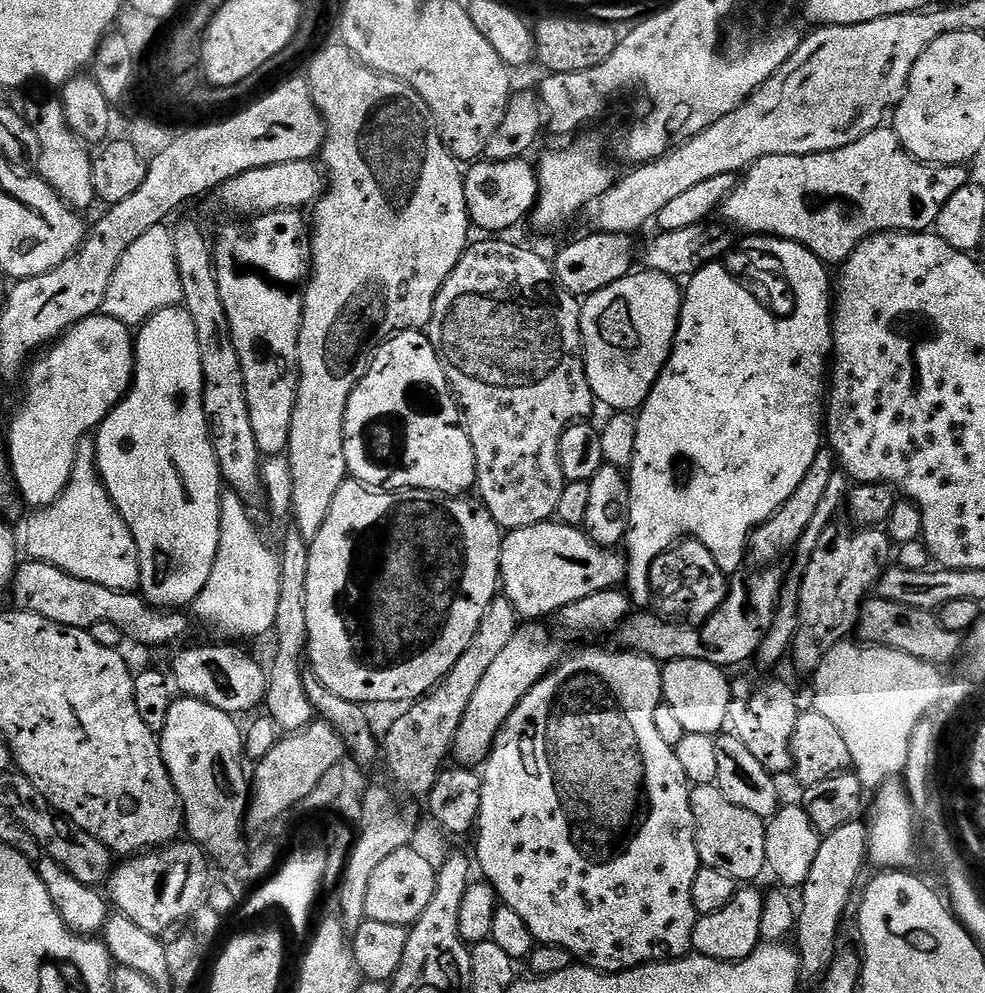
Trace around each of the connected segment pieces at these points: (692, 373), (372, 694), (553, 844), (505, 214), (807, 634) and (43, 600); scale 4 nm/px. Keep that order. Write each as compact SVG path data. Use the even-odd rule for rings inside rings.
M799 244L796 248L796 262L798 262L796 293L800 295L800 312L792 316L783 318L774 316L763 303L752 304L752 296L736 288L731 271L725 265L723 268L723 263L720 262L706 264L698 269L687 281L688 288L686 284L683 289L684 304L680 308L676 341L658 382L654 382L646 402L638 409L638 415L635 417L637 438L634 443L633 460L626 472L630 490L630 510L628 511L628 532L624 536L623 543L628 544L626 591L633 605L640 606L644 595L646 597L649 595L648 575L654 558L658 558L658 554L662 554L667 548L671 548L673 544L685 538L702 542L702 546L706 546L706 550L714 554L714 562L718 562L718 566L725 574L739 573L746 564L746 549L752 531L760 524L765 524L784 505L786 498L790 498L790 494L798 490L798 482L806 478L806 470L810 470L822 446L822 421L826 416L826 369L829 367L832 354L834 284L833 281L828 281L829 269L805 244ZM676 460L685 460L692 467L692 473L689 474L688 481L684 485L676 484Z
M351 478L345 480L342 486L338 486L338 494L334 494L334 503L330 506L330 514L326 514L326 522L322 522L322 530L310 542L308 553L310 554L310 570L306 570L306 626L308 627L308 647L306 649L306 660L310 665L311 671L315 673L317 679L329 688L340 698L348 699L352 703L363 706L370 704L400 704L405 702L415 702L421 696L428 695L441 680L447 676L450 669L456 665L458 658L467 650L486 610L492 605L492 601L497 599L498 585L500 582L500 542L502 539L502 530L494 522L494 518L489 514L488 509L480 503L479 499L462 496L442 496L434 492L423 492L422 490L373 490L360 483L359 480Z
M584 648L581 652L574 653L573 656L565 655L551 671L548 671L528 691L526 696L518 702L514 712L506 718L506 722L500 728L500 733L496 736L492 753L488 755L488 759L482 765L482 779L480 782L482 786L482 802L480 803L480 819L478 821L478 833L480 832L480 837L476 840L476 856L474 852L475 863L478 865L478 868L484 871L483 879L492 885L499 903L505 908L516 911L521 916L522 922L526 922L526 926L530 926L530 934L536 941L541 945L553 944L554 946L558 946L562 950L569 952L581 965L596 968L599 972L625 972L643 964L659 964L661 960L680 960L693 951L692 935L696 929L698 917L694 910L692 887L694 886L694 878L698 874L698 870L702 867L700 855L698 854L698 846L696 845L696 823L694 822L694 814L692 813L692 793L689 788L689 782L682 770L682 762L678 762L678 754L675 747L667 744L658 735L658 730L654 723L654 710L658 710L658 706L664 698L661 665L657 661L650 659L649 656L640 655L639 652L619 651L607 652L604 648Z
M521 158L494 162L481 159L471 165L472 169L464 172L464 193L466 194L466 210L468 219L473 225L481 228L484 234L504 234L507 228L516 228L523 220L527 221L536 210L536 199L540 193L540 177L531 159Z
M876 526L847 527L827 528L822 538L818 538L810 566L802 570L798 602L800 617L790 647L791 663L800 674L815 674L828 651L853 635L860 607L871 593L868 591L879 585L882 575L880 556L886 555L888 548L890 552L887 531Z
M31 558L25 559L24 561L17 567L16 573L12 575L12 586L10 589L10 600L19 611L21 612L29 612L30 614L42 614L42 618L50 618L50 622L58 622L62 626L70 626L71 628L82 628L85 630L89 630L90 628L97 626L100 622L110 622L111 625L116 626L118 630L121 631L123 639L125 641L130 642L133 640L136 644L141 644L144 648L160 648L163 644L176 644L180 639L183 638L184 635L188 632L188 620L183 615L185 614L180 610L165 610L163 608L157 608L148 603L147 600L144 599L143 595L137 594L136 592L119 592L118 590L110 590L106 586L98 586L98 582L90 582L89 580L83 580L82 578L74 578L70 574L66 574L62 570L58 570L52 564L43 564L41 560L33 560Z

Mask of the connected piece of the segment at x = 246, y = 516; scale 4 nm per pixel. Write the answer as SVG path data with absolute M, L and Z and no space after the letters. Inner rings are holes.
M228 490L220 497L220 541L214 570L194 602L196 616L224 636L264 636L273 631L278 618L280 557L264 541L252 521L249 505Z

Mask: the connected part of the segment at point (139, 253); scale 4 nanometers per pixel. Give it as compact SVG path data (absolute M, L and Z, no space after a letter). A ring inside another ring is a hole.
M161 226L146 230L134 246L122 254L110 286L106 286L103 315L129 326L139 326L149 320L158 310L177 307L183 301L182 279L175 261L172 228Z

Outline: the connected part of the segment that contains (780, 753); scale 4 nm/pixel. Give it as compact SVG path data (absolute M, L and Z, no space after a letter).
M777 678L770 679L769 684L760 684L752 692L752 684L748 680L731 681L730 710L728 711L727 727L731 735L746 742L746 750L766 766L773 777L780 778L783 772L791 773L792 739L794 726L800 717L800 710L796 703L797 689L791 683Z

